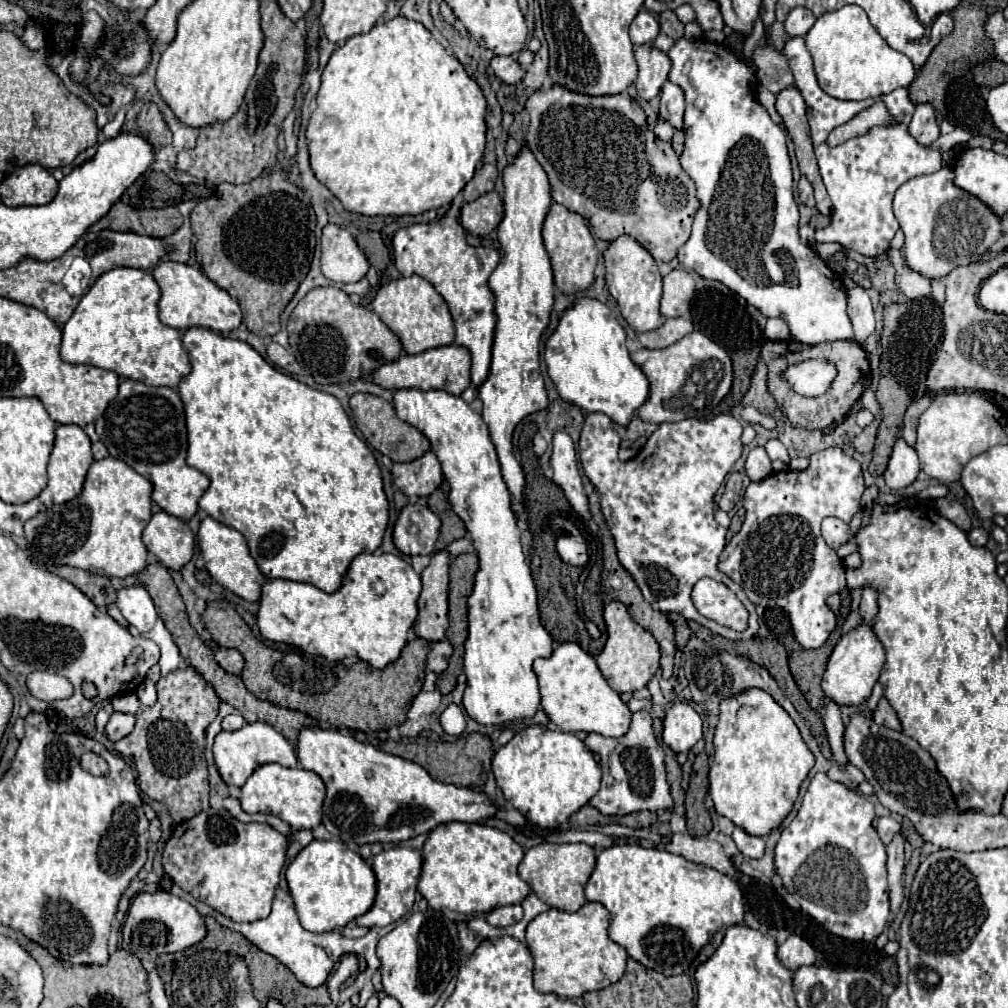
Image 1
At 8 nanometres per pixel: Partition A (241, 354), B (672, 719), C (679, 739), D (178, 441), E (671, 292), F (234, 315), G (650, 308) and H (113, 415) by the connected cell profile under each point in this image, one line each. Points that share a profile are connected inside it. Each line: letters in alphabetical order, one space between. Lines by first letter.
A
B C
D H
E
F
G

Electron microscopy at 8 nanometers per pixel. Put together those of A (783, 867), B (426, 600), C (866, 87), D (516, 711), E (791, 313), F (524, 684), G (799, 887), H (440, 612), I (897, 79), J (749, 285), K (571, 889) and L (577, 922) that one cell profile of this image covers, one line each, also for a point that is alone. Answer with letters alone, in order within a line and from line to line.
A G
B H
C I
D F
E J
K
L

